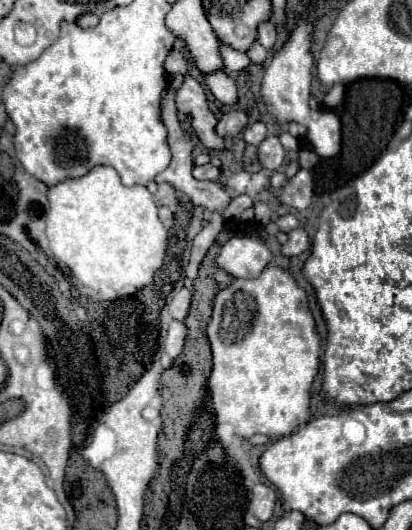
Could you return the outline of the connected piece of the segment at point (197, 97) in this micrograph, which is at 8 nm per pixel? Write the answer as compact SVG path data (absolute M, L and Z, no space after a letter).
M185 77L185 83L175 95L177 111L189 115L191 125L199 137L199 141L207 149L223 149L223 139L215 133L215 115L207 107L207 99L203 93L201 83L197 83L193 77Z

